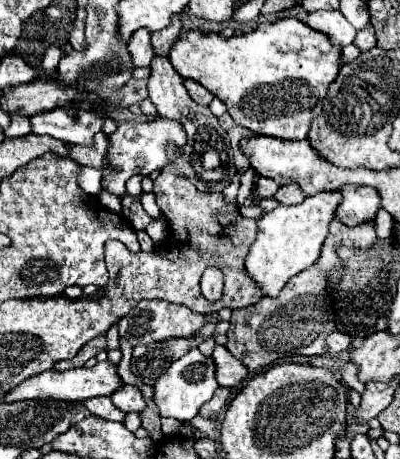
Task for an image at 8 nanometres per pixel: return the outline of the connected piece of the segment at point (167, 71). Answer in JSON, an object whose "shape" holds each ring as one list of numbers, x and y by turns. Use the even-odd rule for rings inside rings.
{"shape":[[155,55,151,61,151,77,147,83,149,99,157,107,157,113,163,119,177,119,183,123,187,131,187,145,183,149,183,155,179,159,171,159,171,163,177,163,179,171,189,177,199,191,221,191,229,185,231,177,235,175,235,155,229,143,227,131,221,127,219,119,209,111,209,107,197,105,187,89,183,87,181,75,173,69,167,55]]}

